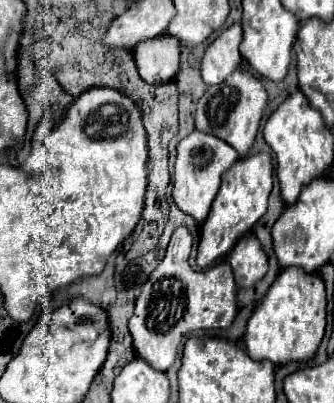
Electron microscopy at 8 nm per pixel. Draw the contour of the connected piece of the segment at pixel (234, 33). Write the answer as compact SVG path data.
M232 24L208 46L200 64L200 74L206 84L220 84L234 70L238 70L238 66L242 64L242 56L238 52L240 42L242 42L242 26Z

